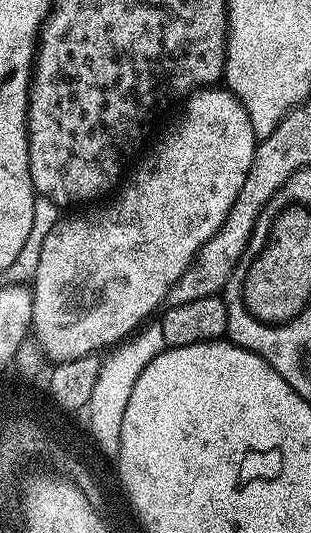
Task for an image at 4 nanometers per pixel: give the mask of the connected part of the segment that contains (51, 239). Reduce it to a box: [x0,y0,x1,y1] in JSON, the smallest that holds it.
[32,87,257,362]

